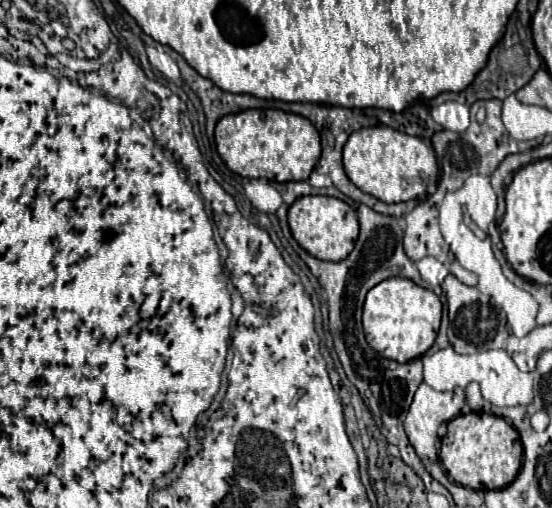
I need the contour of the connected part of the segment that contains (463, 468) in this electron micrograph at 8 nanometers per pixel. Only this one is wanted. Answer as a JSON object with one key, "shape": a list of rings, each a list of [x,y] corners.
{"shape":[[[470,412],[448,422],[448,432],[440,446],[440,462],[456,484],[488,492],[506,488],[516,478],[522,464],[522,452],[518,432],[504,418],[486,412]]]}

